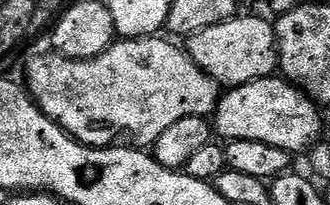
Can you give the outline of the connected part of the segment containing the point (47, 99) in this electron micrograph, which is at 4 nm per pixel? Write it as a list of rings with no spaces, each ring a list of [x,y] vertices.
[[[152,36],[149,38],[125,38],[116,40],[111,43],[111,47],[104,54],[99,54],[96,58],[64,58],[61,54],[48,52],[48,54],[39,54],[27,66],[27,82],[26,89],[29,91],[35,103],[39,105],[39,109],[43,111],[45,116],[49,116],[64,130],[66,134],[77,139],[78,142],[84,142],[87,146],[110,146],[118,143],[120,139],[124,143],[130,144],[135,148],[151,148],[154,147],[157,136],[161,136],[161,132],[165,132],[165,128],[169,128],[172,124],[177,124],[177,120],[181,120],[185,116],[201,116],[207,118],[214,115],[215,108],[219,104],[221,97],[221,87],[219,83],[214,82],[205,72],[201,72],[201,68],[197,68],[197,64],[193,64],[191,55],[187,53],[182,45],[174,46],[166,37]]]

